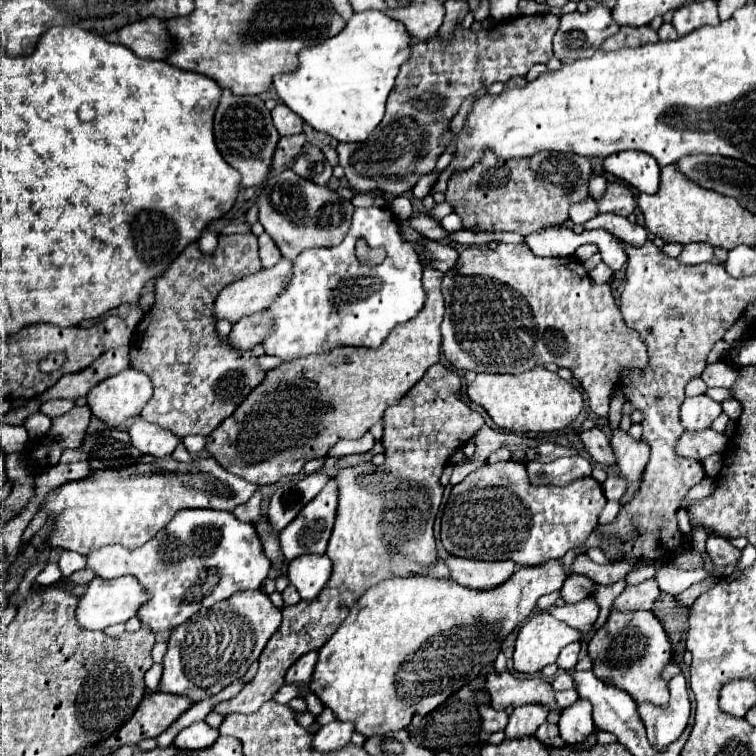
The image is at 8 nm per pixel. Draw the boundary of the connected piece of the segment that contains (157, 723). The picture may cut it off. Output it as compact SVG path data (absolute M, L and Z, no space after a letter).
M155 692L141 700L135 714L129 718L129 722L121 728L119 734L111 734L105 738L105 742L97 742L97 748L103 750L117 750L117 746L123 744L137 744L145 738L157 738L163 730L167 730L185 710L189 710L193 700Z

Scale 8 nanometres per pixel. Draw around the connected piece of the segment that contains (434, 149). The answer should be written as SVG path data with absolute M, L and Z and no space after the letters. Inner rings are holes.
M533 14L517 16L511 22L501 22L495 30L465 30L457 26L451 38L429 38L411 46L411 58L401 66L401 72L395 80L395 86L387 100L387 112L381 124L365 142L357 144L339 144L339 164L345 170L349 186L357 192L387 192L401 196L411 192L417 184L417 178L429 174L435 168L437 158L441 156L441 130L449 126L451 118L457 114L459 106L467 96L473 96L477 90L491 86L493 82L507 82L517 74L527 74L533 64L547 64L553 56L551 40L559 28L560 17L553 14Z

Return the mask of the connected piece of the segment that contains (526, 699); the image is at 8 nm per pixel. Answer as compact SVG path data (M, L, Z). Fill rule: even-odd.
M489 668L485 688L491 694L491 706L495 710L505 710L509 706L517 708L523 704L543 704L551 710L559 708L553 698L551 684L541 678L519 680L509 670L497 674L495 668Z

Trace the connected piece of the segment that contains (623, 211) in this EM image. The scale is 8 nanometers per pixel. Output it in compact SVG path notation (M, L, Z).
M609 182L603 198L597 202L597 210L601 214L613 212L617 216L629 216L635 210L633 190L623 182Z

